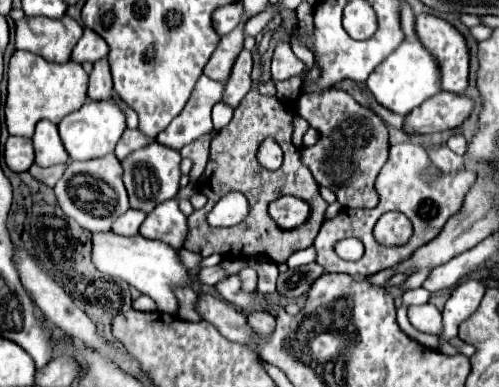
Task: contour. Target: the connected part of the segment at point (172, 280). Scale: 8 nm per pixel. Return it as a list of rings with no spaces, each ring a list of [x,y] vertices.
[[[113,230],[109,232],[93,232],[93,248],[91,248],[91,260],[99,272],[111,278],[123,278],[127,284],[137,288],[141,294],[151,296],[161,312],[175,314],[177,300],[175,300],[175,288],[177,286],[187,286],[191,282],[191,276],[187,268],[181,264],[177,250],[167,246],[165,242],[159,240],[149,240],[143,238],[141,234],[137,236],[119,236]]]

